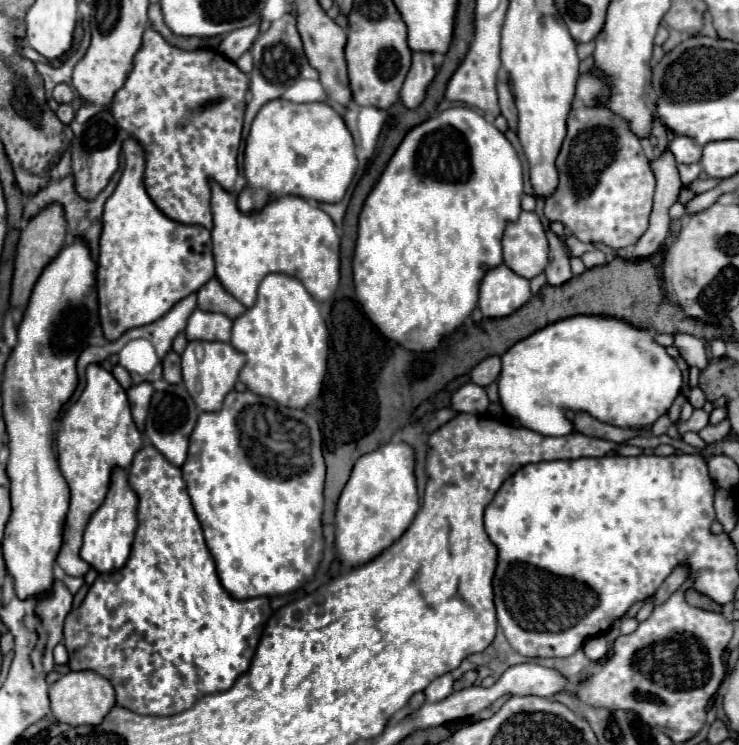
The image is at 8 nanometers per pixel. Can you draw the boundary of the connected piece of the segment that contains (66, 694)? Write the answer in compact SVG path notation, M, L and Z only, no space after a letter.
M70 671L62 675L54 685L50 685L50 703L52 703L52 715L60 723L68 725L98 725L106 713L114 707L114 689L112 685L92 671Z

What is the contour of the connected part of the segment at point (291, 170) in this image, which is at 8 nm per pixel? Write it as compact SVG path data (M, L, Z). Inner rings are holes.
M286 99L268 101L264 109L256 115L244 149L244 175L248 185L238 195L238 207L242 211L252 211L264 207L270 199L278 195L298 195L304 199L336 203L344 197L354 173L356 173L356 153L354 139L338 111L334 111L326 101L316 103L292 103Z

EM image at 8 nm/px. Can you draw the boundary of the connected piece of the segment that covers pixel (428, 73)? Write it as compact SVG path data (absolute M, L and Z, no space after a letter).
M414 51L412 55L412 67L410 73L402 85L402 101L408 109L414 109L422 103L426 89L430 85L430 81L436 75L436 65L434 65L434 53L426 53L426 51Z

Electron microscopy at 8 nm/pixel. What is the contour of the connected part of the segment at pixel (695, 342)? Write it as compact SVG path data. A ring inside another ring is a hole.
M676 333L674 335L674 347L680 351L680 355L686 359L686 363L690 367L700 367L704 369L708 365L706 359L706 351L704 351L704 343L692 335L684 335L684 333Z

